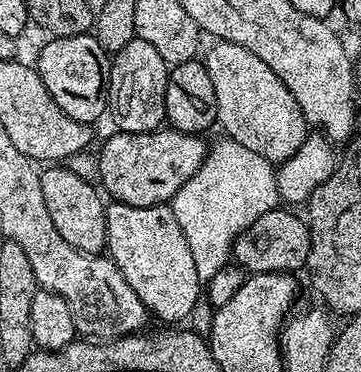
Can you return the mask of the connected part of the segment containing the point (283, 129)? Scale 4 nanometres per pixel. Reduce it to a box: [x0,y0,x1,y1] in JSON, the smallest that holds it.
[204,43,308,165]

